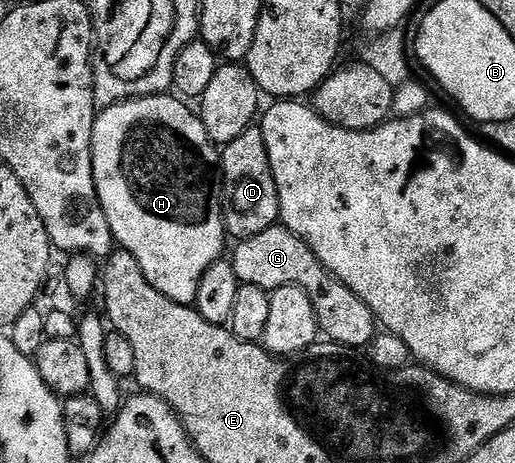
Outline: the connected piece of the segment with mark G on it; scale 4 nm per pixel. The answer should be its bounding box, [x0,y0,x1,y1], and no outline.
[231,223,379,350]

